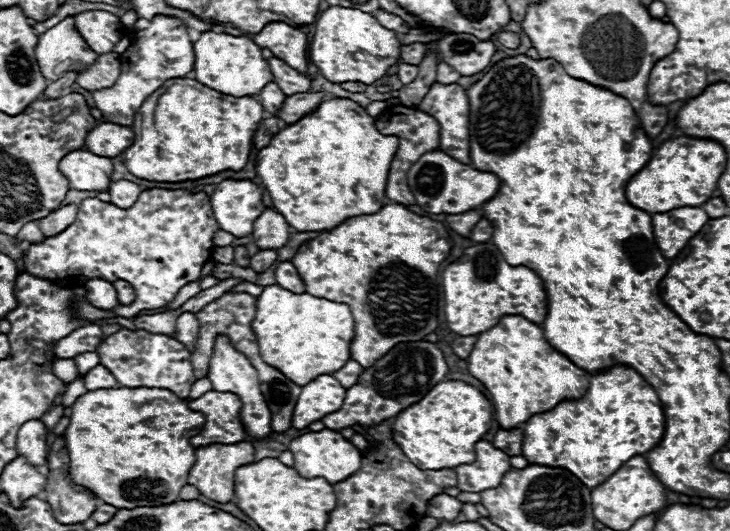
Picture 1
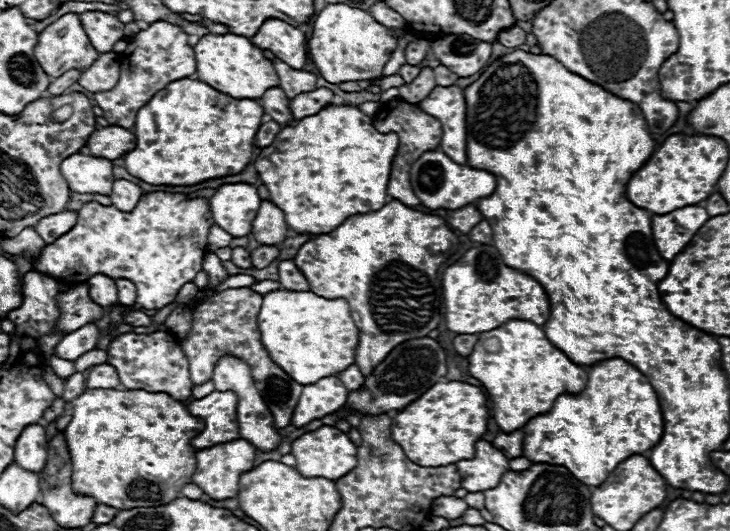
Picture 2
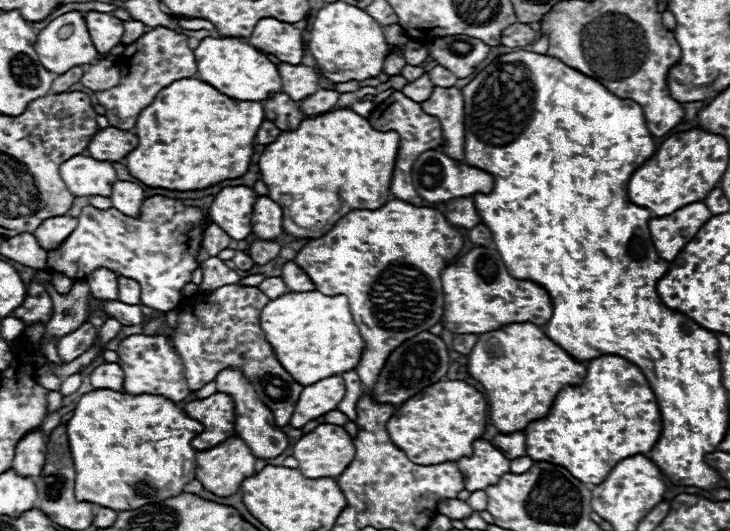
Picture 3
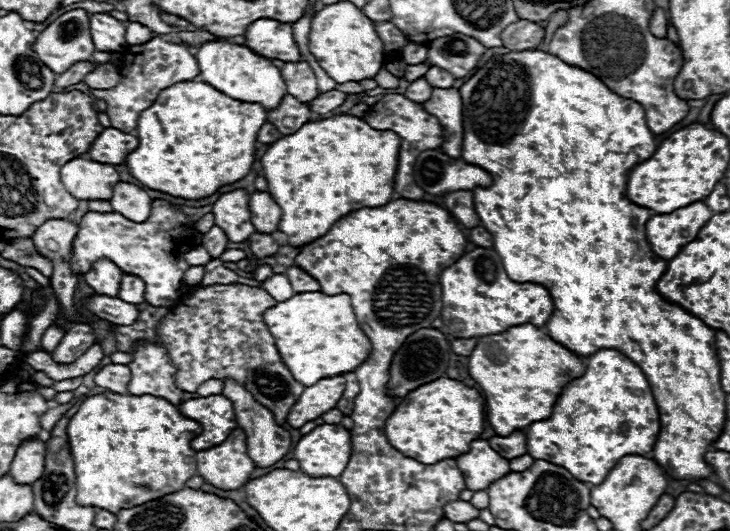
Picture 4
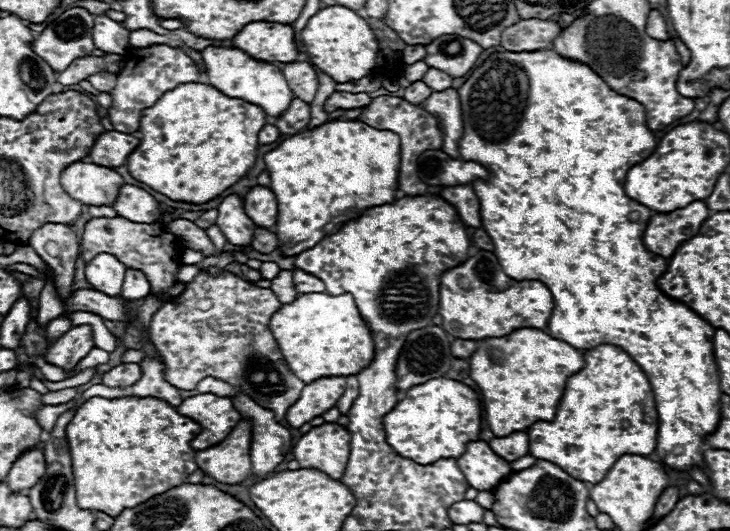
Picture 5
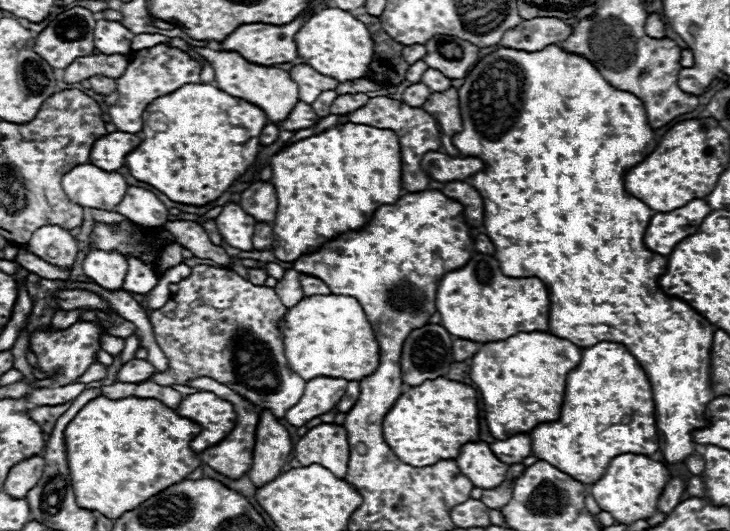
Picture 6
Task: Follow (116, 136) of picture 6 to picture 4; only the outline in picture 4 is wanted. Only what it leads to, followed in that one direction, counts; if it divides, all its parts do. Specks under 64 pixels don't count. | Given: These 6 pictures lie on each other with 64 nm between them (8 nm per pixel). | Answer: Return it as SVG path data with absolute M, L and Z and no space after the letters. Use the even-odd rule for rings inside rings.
M106 128L92 142L88 154L92 160L100 160L100 164L122 164L126 156L138 146L138 138L116 128Z

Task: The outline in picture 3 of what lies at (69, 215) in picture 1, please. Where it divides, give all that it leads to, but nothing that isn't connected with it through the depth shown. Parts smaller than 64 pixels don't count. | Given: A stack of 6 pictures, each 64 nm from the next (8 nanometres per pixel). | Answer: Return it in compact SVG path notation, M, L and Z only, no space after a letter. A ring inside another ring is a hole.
M66 214L64 216L52 216L52 218L44 220L34 230L34 236L44 250L52 250L52 248L60 246L60 242L64 238L68 238L74 228L76 228L76 218L74 216L66 216Z

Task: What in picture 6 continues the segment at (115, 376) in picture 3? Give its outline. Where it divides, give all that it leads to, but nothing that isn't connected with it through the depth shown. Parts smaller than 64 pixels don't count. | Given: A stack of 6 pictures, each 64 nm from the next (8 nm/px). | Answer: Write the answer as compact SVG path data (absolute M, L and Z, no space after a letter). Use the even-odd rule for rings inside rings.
M130 360L126 362L118 372L116 372L116 382L142 382L146 380L148 376L152 376L154 372L154 366L148 362L148 360Z

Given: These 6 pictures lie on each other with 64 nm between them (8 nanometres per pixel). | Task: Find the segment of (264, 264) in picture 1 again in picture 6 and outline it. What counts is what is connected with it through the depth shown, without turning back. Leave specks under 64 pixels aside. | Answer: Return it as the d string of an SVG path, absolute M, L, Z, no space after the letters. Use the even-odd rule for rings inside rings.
M258 222L256 228L254 228L252 242L254 242L254 250L268 250L268 248L272 248L272 244L274 244L272 226L264 224L264 222Z

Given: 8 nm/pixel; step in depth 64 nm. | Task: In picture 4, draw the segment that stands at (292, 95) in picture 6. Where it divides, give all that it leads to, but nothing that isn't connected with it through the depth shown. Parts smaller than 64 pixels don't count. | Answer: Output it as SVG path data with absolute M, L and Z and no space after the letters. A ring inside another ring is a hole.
M210 40L196 50L196 60L200 66L202 80L214 86L216 90L224 92L226 96L232 96L234 100L258 102L268 110L268 108L276 108L282 96L286 94L286 84L280 70L268 58L252 52L248 46Z

